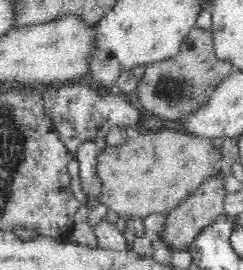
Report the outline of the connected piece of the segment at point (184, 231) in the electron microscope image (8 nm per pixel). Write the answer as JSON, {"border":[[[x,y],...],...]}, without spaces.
{"border":[[[221,174],[209,177],[198,189],[186,197],[177,207],[167,211],[165,215],[165,223],[163,223],[163,231],[161,231],[160,239],[163,244],[167,245],[169,252],[175,253],[186,250],[199,233],[207,227],[212,225],[215,219],[224,212],[224,199],[227,195],[225,190],[223,178]]]}

